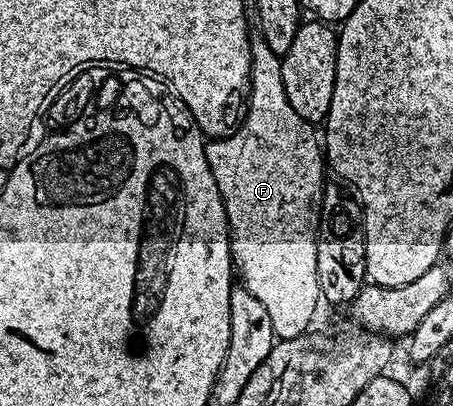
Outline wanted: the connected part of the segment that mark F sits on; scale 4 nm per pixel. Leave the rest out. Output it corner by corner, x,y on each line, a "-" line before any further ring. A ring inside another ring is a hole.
264,41
252,42
252,67
250,68
250,89
248,91
248,105
240,126
228,138
214,138
205,145
206,160
210,164
210,172
214,176
214,184
218,184
218,192
224,201
224,211
228,217
228,228
232,244
232,261
239,281
266,308
270,315
270,324
274,324
277,339
293,338
299,334
309,333
312,317
316,314
316,305
321,305
320,289
318,288
318,256
316,255
316,235
320,221
320,196
325,185
326,158
322,153
322,142
314,131
313,123
302,120
294,108
290,108
290,100
286,100
286,88
282,88
282,72
280,71
281,57
270,50

